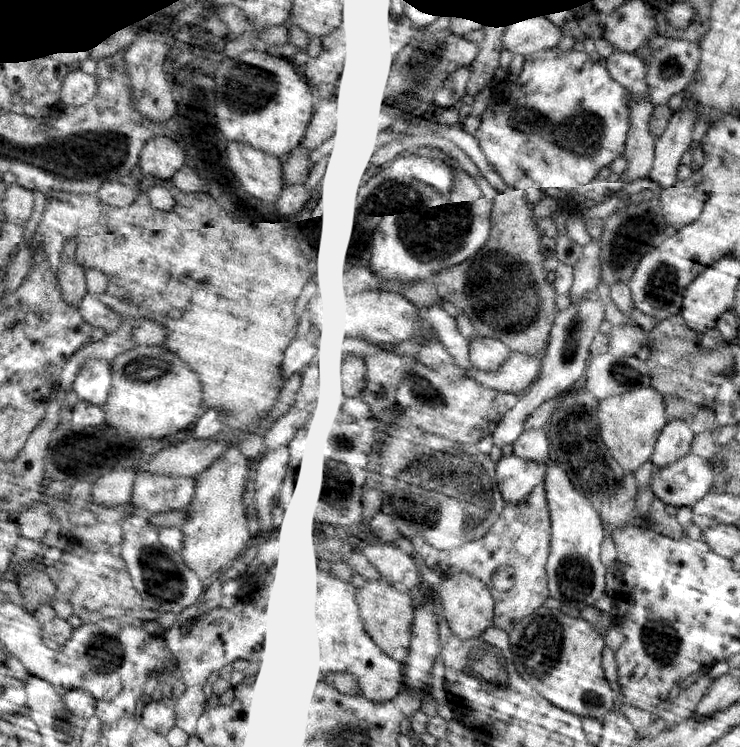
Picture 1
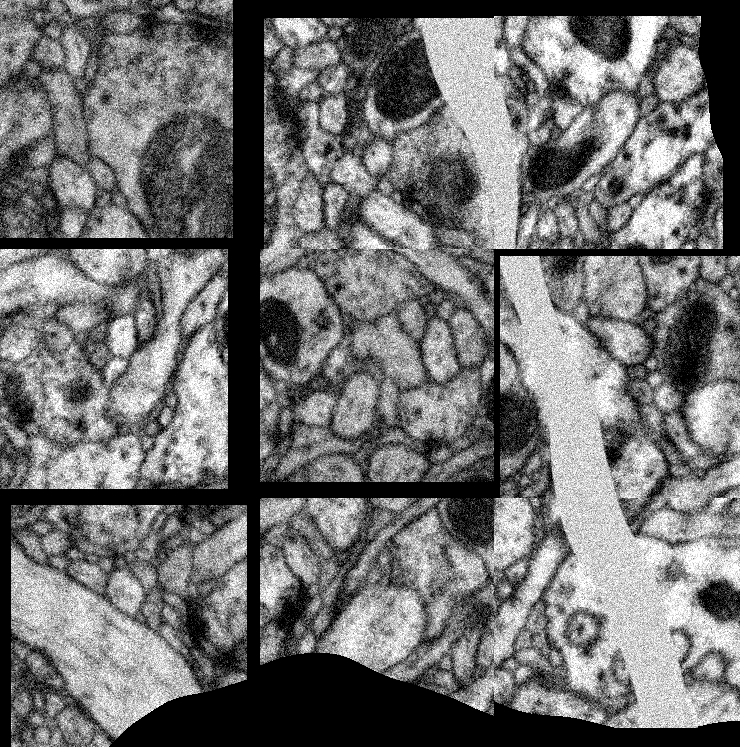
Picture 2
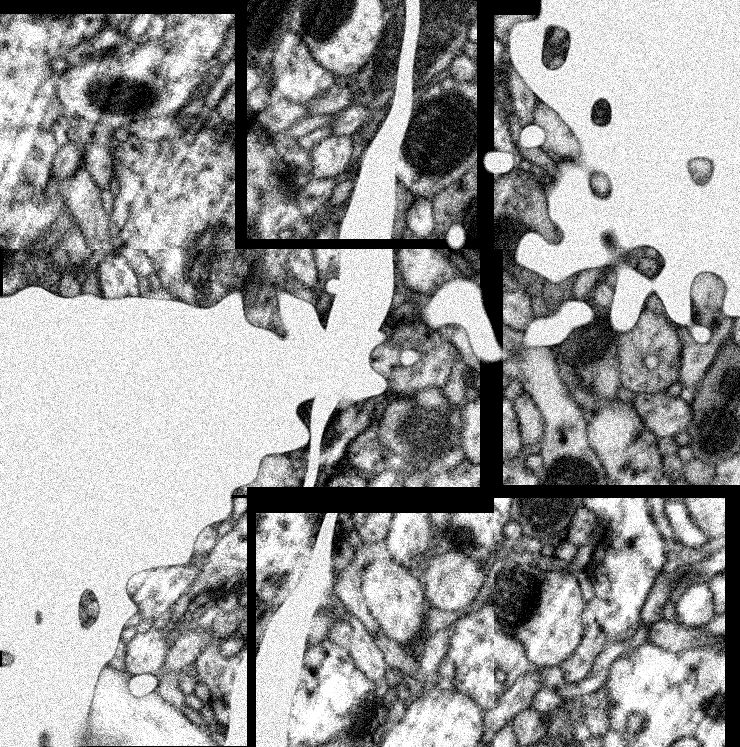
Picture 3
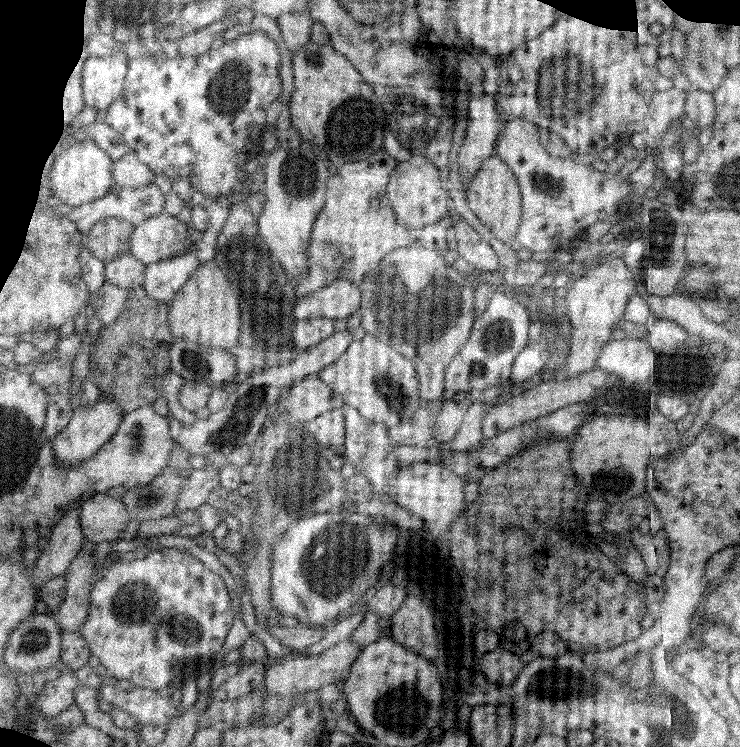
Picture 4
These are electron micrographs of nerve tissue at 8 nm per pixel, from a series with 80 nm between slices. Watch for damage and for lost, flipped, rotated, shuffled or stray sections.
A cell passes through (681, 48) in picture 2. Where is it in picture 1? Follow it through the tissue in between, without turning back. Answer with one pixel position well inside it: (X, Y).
(683, 201)

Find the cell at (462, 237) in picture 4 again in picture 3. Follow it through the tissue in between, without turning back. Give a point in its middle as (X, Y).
(373, 521)

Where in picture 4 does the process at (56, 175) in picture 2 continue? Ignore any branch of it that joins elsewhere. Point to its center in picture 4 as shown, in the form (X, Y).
(659, 438)

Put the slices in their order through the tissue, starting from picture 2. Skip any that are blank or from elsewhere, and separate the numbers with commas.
2, 3, 1, 4

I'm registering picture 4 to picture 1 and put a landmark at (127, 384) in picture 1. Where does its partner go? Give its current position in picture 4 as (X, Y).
(635, 469)

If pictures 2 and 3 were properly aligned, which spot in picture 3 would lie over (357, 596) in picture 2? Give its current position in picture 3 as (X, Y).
(422, 695)

